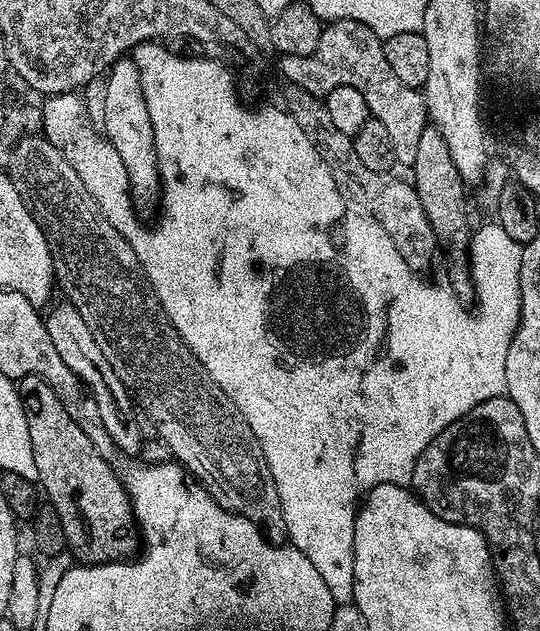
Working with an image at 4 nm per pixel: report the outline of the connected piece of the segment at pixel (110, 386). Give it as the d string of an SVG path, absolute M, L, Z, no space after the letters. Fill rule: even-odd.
M58 301L58 305L49 314L46 312L43 317L51 343L55 343L60 358L82 381L92 400L99 407L99 420L103 423L105 434L115 443L116 449L125 455L137 455L135 453L141 449L141 425L137 422L139 413L135 408L131 391L123 383L123 379L115 375L115 367L107 363L107 355L99 351L99 343L95 343L91 327L83 323L83 315L79 315L79 311L69 301Z

